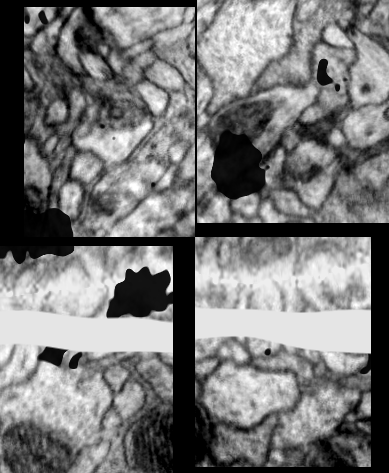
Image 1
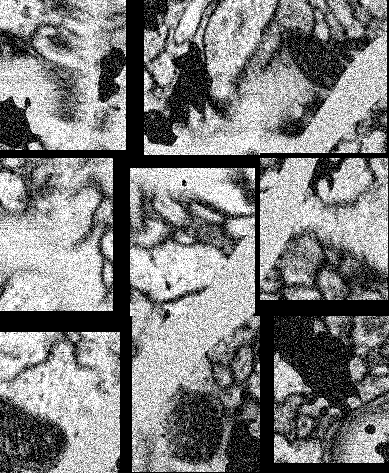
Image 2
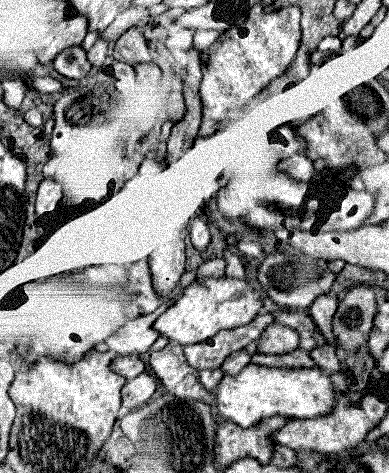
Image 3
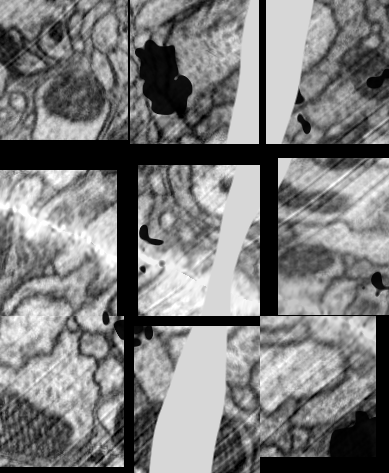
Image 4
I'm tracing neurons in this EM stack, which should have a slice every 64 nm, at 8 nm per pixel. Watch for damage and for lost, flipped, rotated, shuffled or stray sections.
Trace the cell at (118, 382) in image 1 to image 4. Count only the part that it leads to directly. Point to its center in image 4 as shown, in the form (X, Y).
(96, 345)

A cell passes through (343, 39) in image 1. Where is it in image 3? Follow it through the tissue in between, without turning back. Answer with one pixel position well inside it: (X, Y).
(330, 44)

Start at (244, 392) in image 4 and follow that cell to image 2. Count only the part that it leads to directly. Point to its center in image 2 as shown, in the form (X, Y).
(223, 375)

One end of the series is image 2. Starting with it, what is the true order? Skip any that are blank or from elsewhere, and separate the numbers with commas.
2, 4, 3, 1

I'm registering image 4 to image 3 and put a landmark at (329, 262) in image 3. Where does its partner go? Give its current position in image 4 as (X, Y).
(345, 251)

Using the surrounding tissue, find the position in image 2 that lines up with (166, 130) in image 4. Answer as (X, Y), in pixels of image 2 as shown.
(197, 125)

